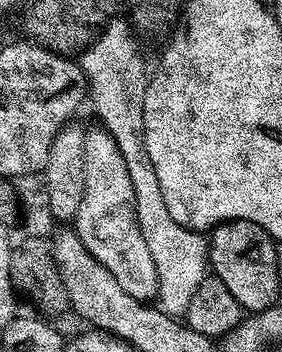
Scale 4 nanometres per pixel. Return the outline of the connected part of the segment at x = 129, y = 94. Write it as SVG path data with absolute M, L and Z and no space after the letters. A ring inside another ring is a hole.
M110 19L98 31L94 41L88 48L80 53L79 63L81 71L85 73L88 87L91 89L91 104L97 111L100 127L115 138L115 146L127 164L127 174L131 176L131 186L135 186L135 206L137 207L137 221L139 230L143 234L143 242L147 242L147 250L151 250L151 262L155 262L157 271L157 295L159 307L171 317L184 317L187 306L191 302L191 294L199 288L202 281L207 278L207 240L200 231L183 226L167 214L167 206L163 202L163 190L159 190L159 178L155 178L155 166L151 166L151 158L147 158L145 139L143 138L143 98L149 85L147 68L136 52L137 44L129 33L129 24L125 20Z

